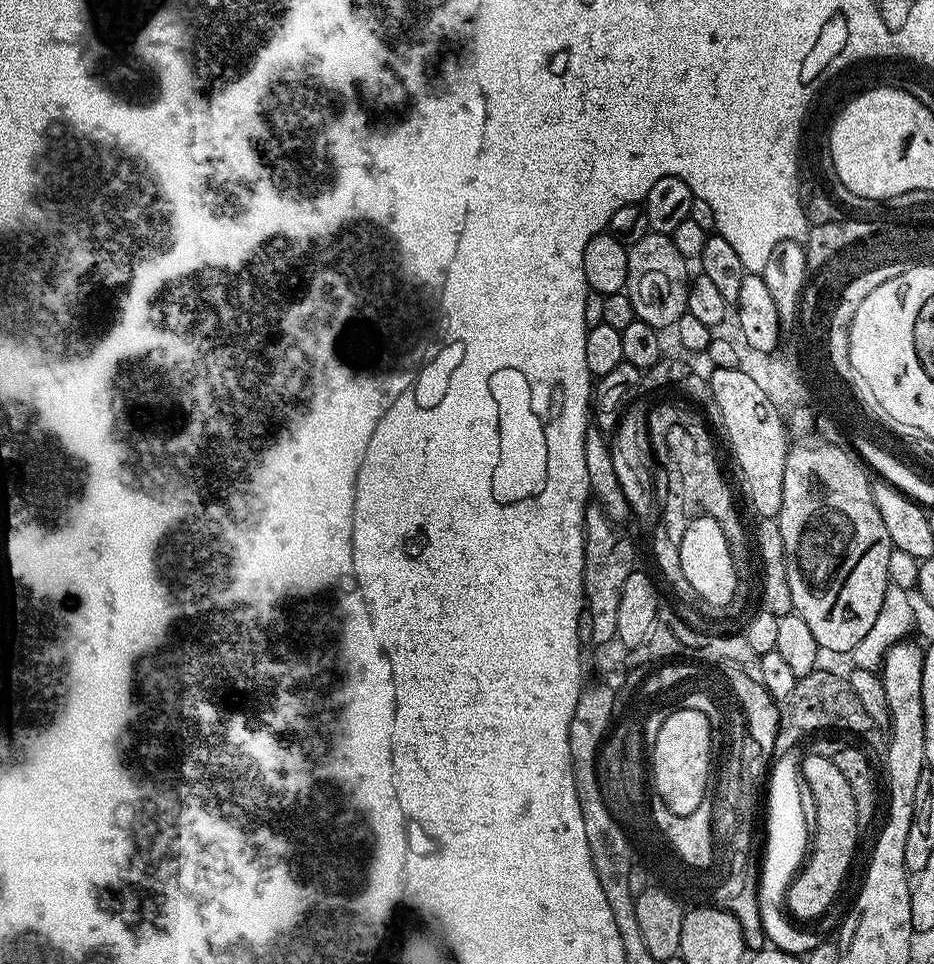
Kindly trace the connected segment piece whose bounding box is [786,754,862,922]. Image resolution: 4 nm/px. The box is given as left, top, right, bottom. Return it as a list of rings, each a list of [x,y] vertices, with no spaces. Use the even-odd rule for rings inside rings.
[[[805,755],[800,761],[800,774],[810,801],[810,816],[814,827],[810,832],[810,851],[806,863],[789,886],[786,908],[797,921],[815,922],[835,902],[848,876],[848,867],[856,856],[856,843],[860,840],[862,825],[858,822],[858,810],[854,810],[854,793],[838,766],[834,766],[831,755]]]

